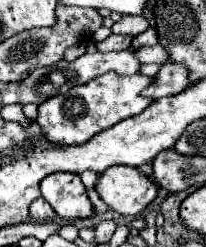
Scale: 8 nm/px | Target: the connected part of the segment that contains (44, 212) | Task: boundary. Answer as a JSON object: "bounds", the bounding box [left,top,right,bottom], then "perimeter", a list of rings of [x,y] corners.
{"bounds":[30,197,56,221],"perimeter":[[[40,197],[40,199],[36,199],[36,203],[32,203],[32,207],[30,207],[30,217],[32,217],[34,221],[50,221],[50,219],[56,217],[56,211]]]}

